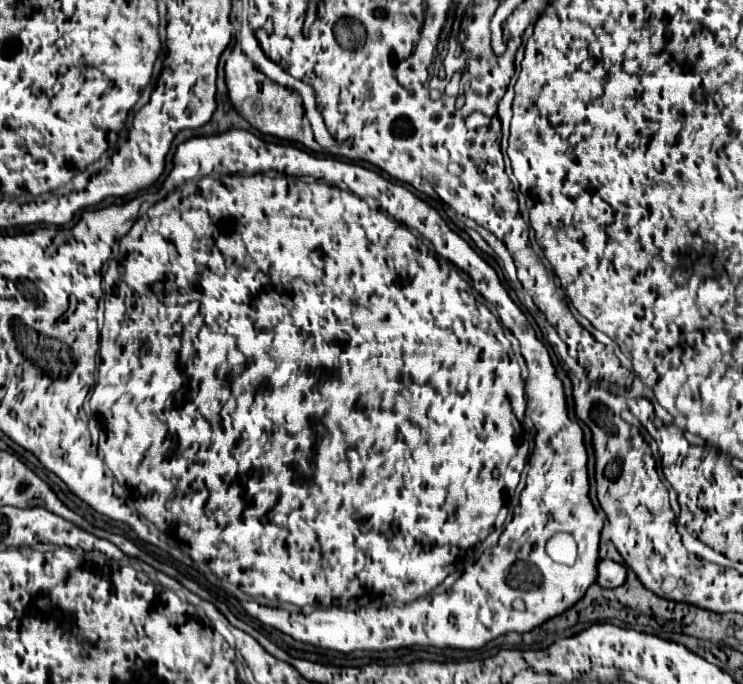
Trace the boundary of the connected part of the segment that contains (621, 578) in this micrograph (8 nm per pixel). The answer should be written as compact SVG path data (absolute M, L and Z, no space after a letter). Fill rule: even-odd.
M601 560L599 566L599 578L597 582L603 586L603 588L619 588L625 584L625 578L627 578L627 566L619 564L619 562L613 562L613 560Z

